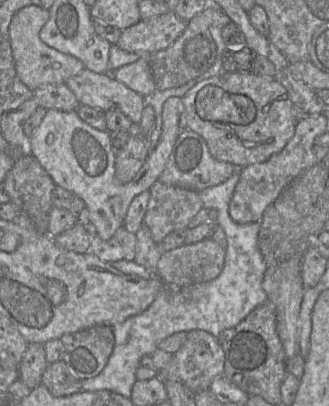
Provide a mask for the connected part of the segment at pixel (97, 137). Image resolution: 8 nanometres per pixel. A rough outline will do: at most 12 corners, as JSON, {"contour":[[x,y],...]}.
{"contour":[[182,99],[163,105],[159,141],[136,176],[115,178],[110,132],[48,109],[26,150],[76,194],[109,240],[162,174]]}

